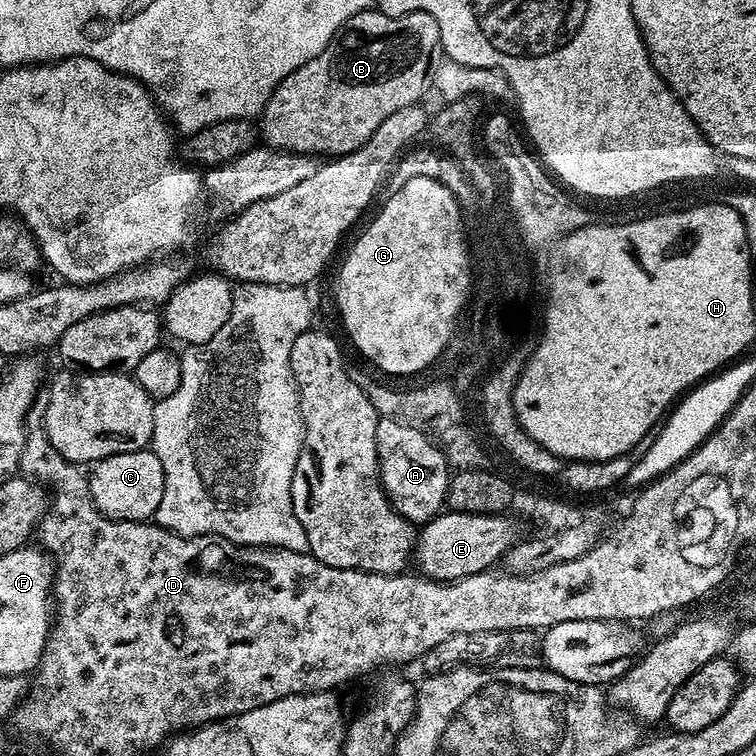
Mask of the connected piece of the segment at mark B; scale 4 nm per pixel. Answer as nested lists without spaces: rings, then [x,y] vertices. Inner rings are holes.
[[[369,10],[349,18],[336,31],[336,37],[323,52],[310,58],[294,74],[290,74],[274,90],[258,120],[258,132],[263,143],[282,152],[301,152],[317,158],[335,158],[361,148],[367,140],[398,110],[421,103],[424,87],[429,87],[430,73],[434,68],[440,47],[438,22],[425,12],[411,12],[405,16],[393,16],[387,11]]]

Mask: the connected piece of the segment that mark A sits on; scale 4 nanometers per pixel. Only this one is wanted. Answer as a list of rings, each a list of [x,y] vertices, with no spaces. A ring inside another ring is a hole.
[[[380,418],[376,421],[376,453],[380,459],[380,482],[384,485],[384,493],[400,516],[406,517],[413,526],[423,526],[441,515],[448,498],[450,465],[444,457],[444,449],[437,446],[431,436],[397,420]]]

